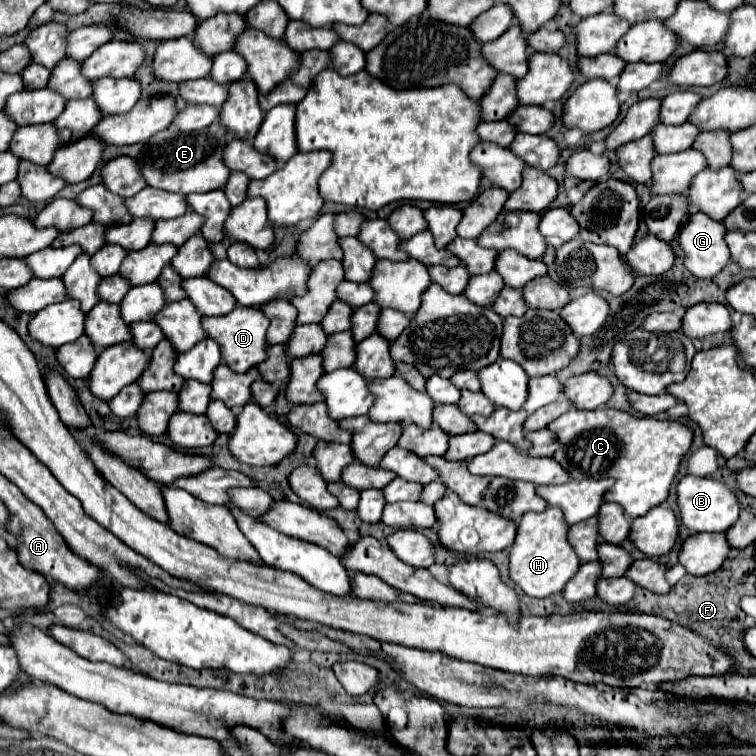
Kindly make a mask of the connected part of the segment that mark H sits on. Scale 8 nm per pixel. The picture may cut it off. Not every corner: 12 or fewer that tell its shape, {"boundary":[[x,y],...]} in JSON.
{"boundary":[[562,511],[524,513],[508,557],[528,597],[560,593],[580,559]]}

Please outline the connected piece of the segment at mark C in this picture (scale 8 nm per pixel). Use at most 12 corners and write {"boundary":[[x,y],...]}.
{"boundary":[[570,409],[548,429],[572,479],[604,501],[660,505],[692,431],[626,411]]}

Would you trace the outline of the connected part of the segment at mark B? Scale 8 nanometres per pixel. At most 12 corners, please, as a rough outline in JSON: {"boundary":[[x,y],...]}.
{"boundary":[[678,481],[680,523],[720,533],[738,521],[734,493],[720,481]]}

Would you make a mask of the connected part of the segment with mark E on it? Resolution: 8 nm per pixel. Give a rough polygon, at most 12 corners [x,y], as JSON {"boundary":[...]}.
{"boundary":[[168,127],[136,157],[146,185],[222,189],[226,129]]}

